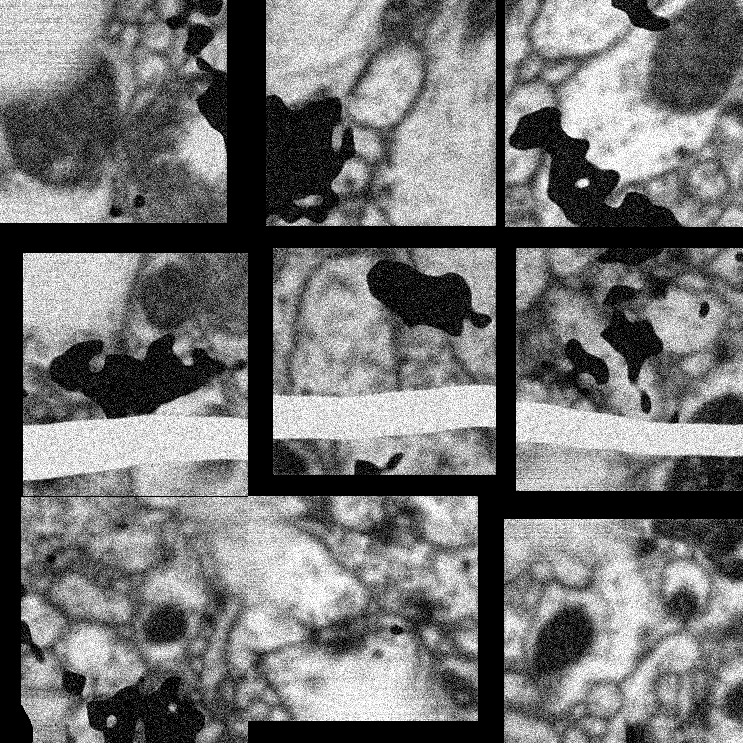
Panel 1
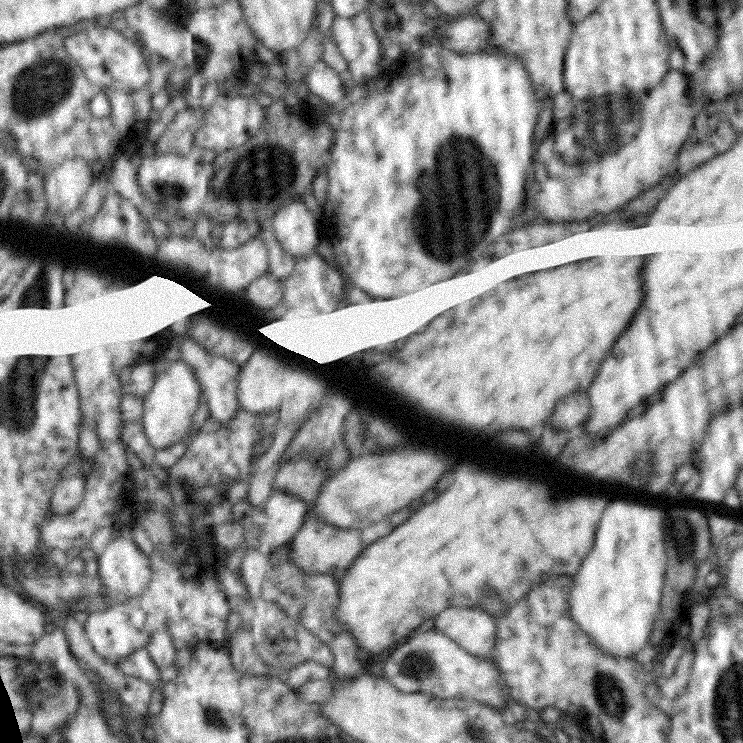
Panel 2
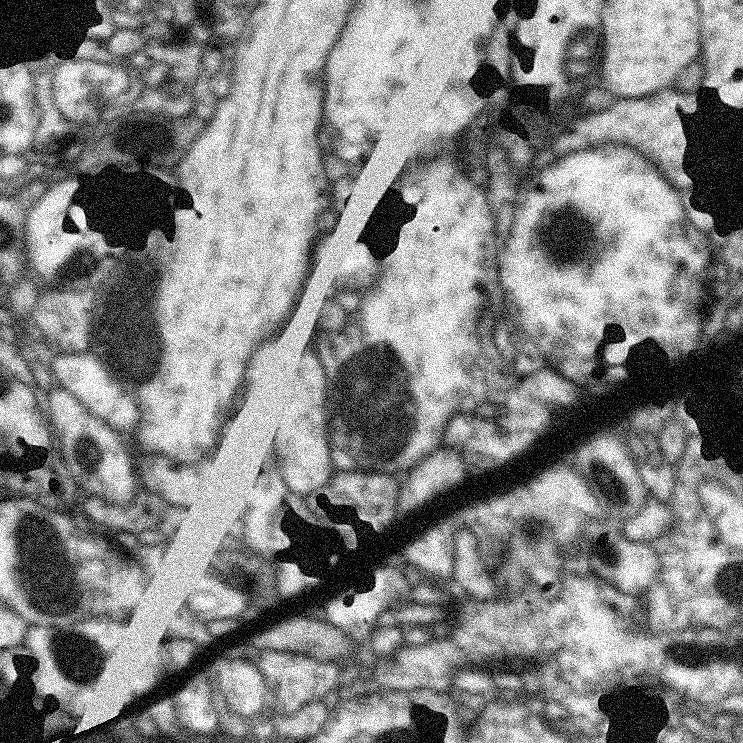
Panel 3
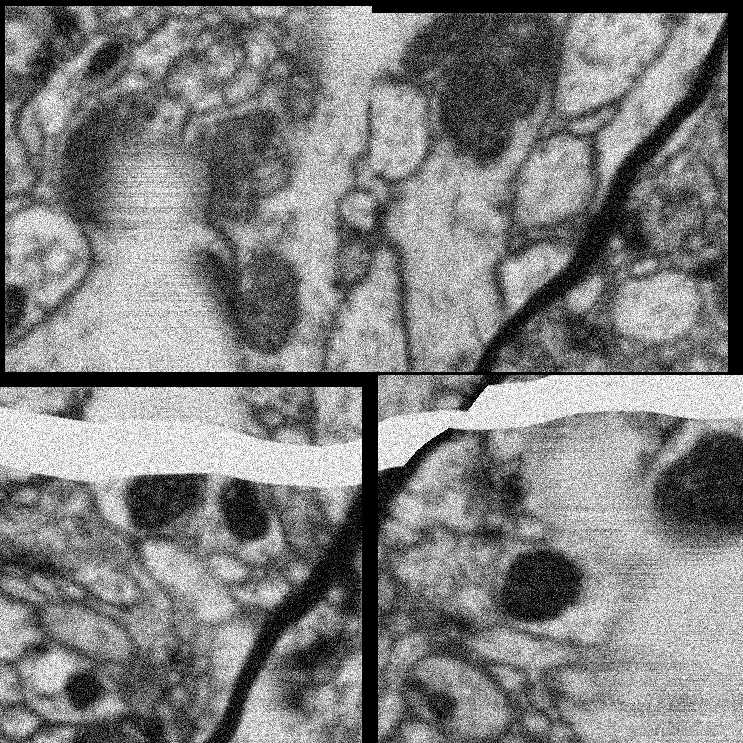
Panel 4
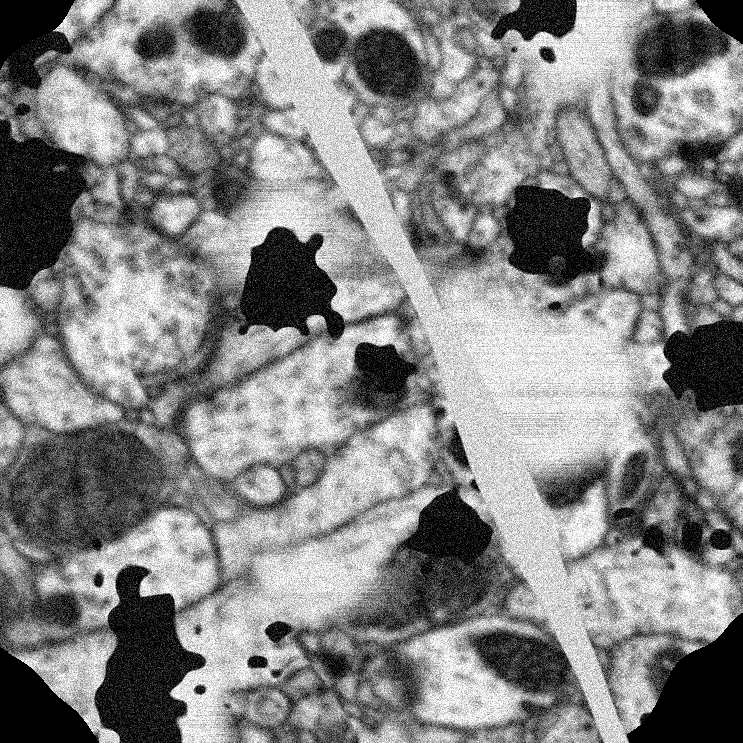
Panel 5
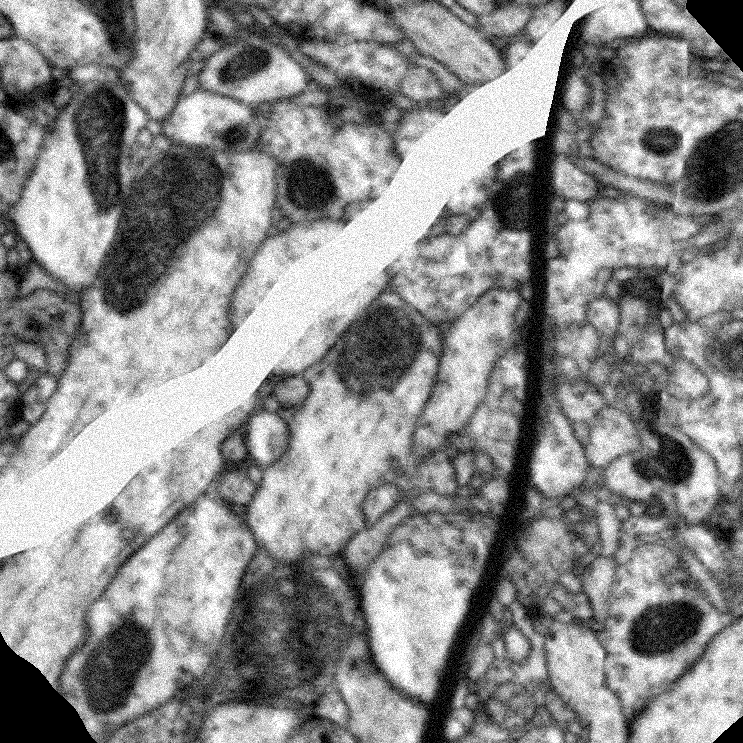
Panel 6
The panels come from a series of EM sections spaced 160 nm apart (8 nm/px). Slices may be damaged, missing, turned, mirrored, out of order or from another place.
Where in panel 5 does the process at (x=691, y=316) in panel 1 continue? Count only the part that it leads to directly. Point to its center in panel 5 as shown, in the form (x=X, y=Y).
(x=76, y=119)

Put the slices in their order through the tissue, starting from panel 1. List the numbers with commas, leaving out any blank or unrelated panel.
1, 4, 5, 6, 3, 2

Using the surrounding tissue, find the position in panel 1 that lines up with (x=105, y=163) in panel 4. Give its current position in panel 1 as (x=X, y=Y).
(x=49, y=121)

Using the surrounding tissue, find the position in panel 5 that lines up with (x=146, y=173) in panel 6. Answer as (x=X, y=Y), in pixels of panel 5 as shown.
(x=479, y=605)

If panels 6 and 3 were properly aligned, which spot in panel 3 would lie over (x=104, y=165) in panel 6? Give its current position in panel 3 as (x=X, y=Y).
(x=53, y=288)

